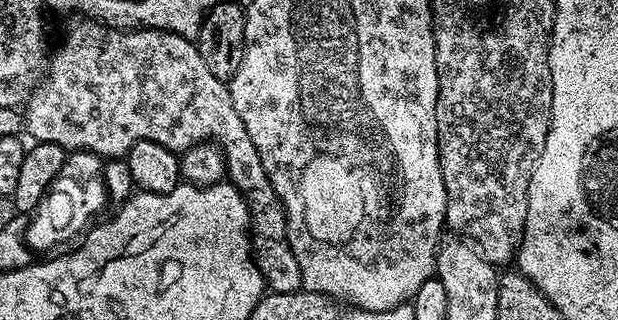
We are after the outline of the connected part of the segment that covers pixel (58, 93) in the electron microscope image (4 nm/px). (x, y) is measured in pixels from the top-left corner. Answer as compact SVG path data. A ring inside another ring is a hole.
M99 20L78 21L82 22L63 36L55 54L53 51L45 71L46 79L39 81L25 99L25 133L30 133L35 143L56 144L67 152L97 154L103 160L121 159L132 144L140 140L152 140L175 152L202 142L214 143L224 155L229 181L244 195L250 211L252 253L264 275L265 285L275 294L299 293L303 289L300 264L296 264L296 256L286 239L286 210L264 172L264 164L260 164L260 152L256 152L256 144L252 144L244 120L240 120L232 104L229 85L208 72L208 64L204 64L197 45L183 34L173 34L170 30L120 30Z

